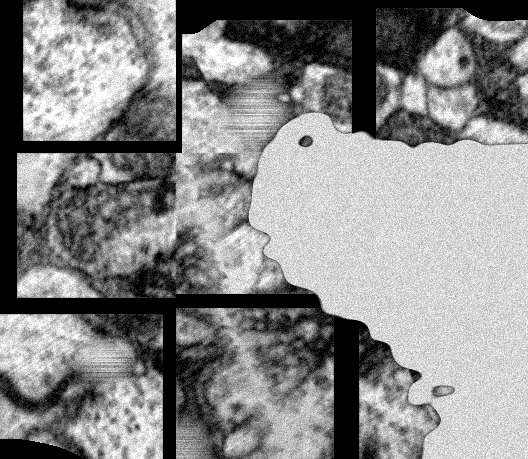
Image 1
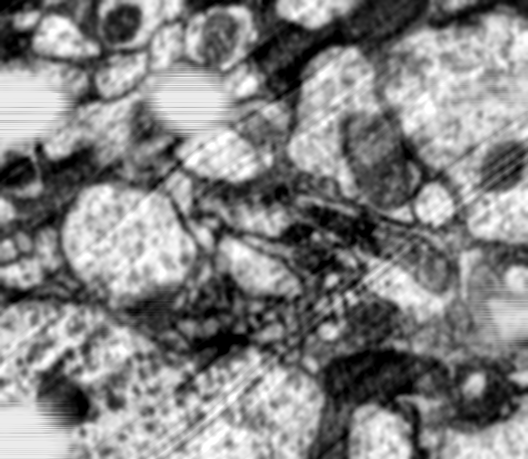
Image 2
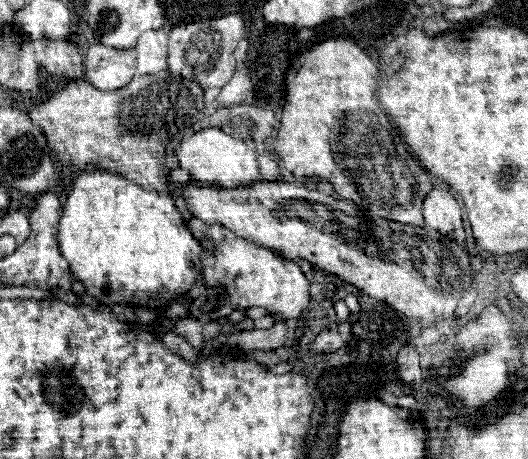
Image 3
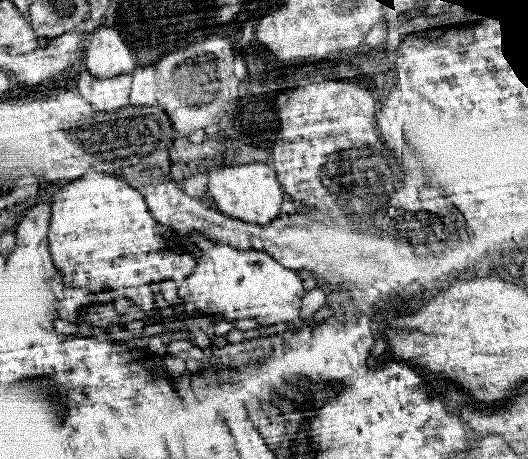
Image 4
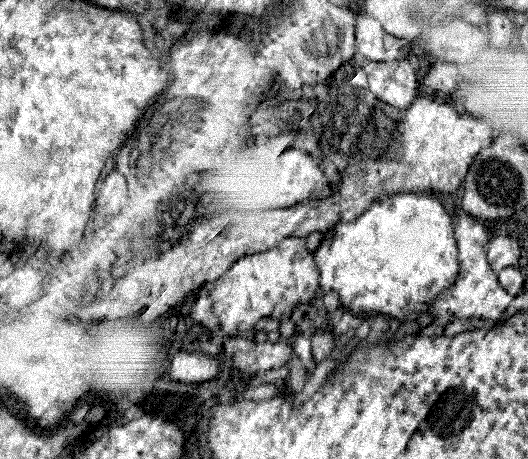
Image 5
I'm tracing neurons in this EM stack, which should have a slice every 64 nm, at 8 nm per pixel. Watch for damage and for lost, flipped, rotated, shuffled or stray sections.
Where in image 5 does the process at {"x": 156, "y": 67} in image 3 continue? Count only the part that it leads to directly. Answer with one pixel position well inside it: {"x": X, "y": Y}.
{"x": 368, "y": 36}

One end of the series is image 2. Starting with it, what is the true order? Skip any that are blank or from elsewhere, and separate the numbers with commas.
2, 3, 5, 1, 4

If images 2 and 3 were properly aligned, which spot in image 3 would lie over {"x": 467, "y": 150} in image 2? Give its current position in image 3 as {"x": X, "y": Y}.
{"x": 473, "y": 159}

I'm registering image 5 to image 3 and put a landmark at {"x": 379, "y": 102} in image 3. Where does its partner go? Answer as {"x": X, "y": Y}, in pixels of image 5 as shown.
{"x": 167, "y": 85}

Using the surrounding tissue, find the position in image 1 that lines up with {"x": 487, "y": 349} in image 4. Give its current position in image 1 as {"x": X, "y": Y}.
{"x": 32, "y": 348}

